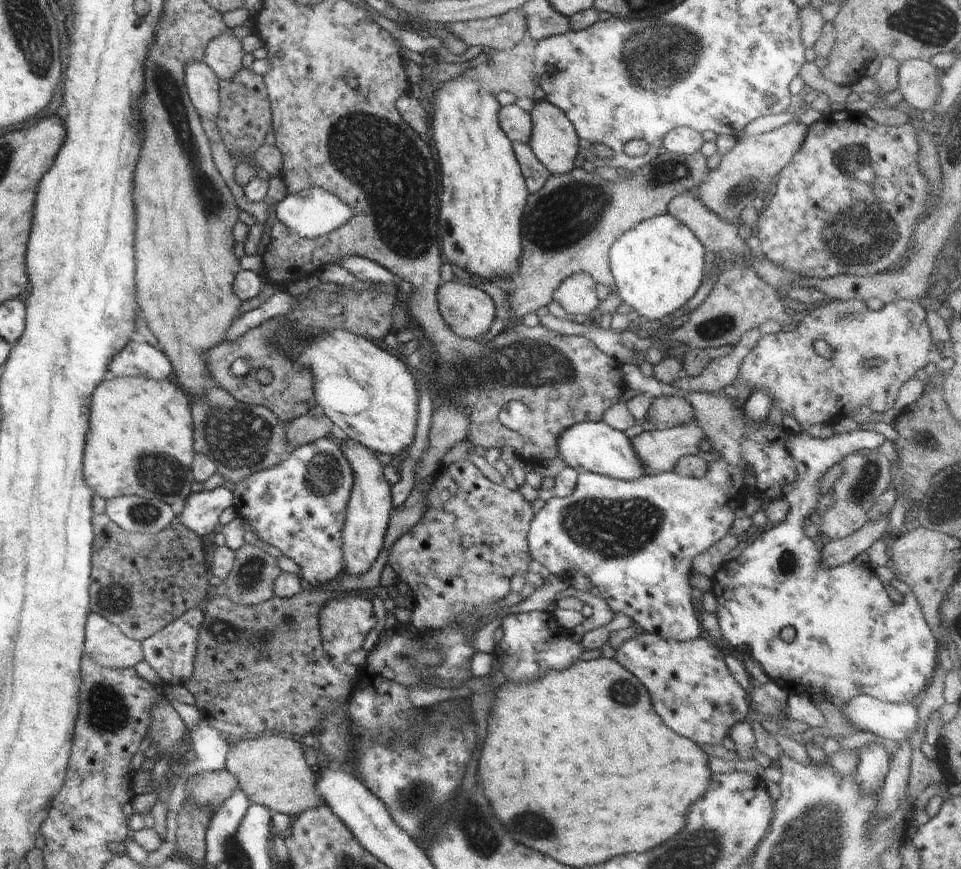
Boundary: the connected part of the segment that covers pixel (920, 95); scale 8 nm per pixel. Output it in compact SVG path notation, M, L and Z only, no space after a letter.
M904 60L898 70L899 90L910 108L932 110L938 96L936 68L926 60Z

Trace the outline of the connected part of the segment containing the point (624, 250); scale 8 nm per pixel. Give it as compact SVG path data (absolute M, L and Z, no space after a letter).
M669 213L650 218L624 232L611 246L610 271L623 308L652 321L674 313L702 284L706 250L702 242Z

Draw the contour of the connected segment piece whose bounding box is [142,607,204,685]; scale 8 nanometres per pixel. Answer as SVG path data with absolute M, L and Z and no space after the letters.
M195 607L171 624L164 626L157 635L142 642L146 662L156 670L164 685L183 685L192 677L194 656L196 656L196 636L203 619L201 608Z

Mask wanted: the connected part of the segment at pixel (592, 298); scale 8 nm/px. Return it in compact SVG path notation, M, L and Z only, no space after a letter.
M578 272L562 282L553 299L560 303L570 318L583 320L599 305L596 286L597 282L590 274Z

